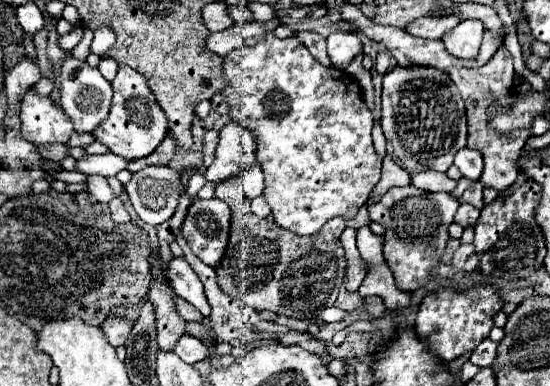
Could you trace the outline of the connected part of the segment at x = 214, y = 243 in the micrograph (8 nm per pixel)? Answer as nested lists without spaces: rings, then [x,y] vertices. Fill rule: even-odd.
[[[193,199],[181,231],[191,251],[209,267],[217,267],[229,237],[231,209],[221,199]]]

